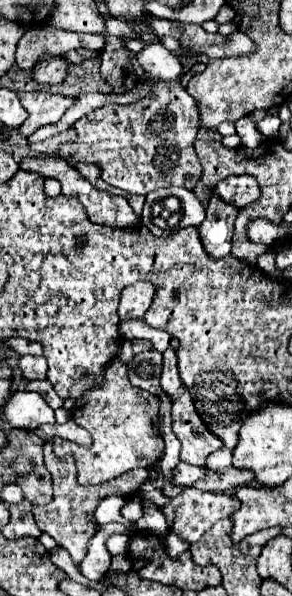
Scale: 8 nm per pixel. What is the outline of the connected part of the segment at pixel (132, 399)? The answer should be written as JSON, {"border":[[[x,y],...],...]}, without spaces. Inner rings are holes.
{"border":[[[114,360],[106,368],[106,380],[102,386],[96,386],[88,390],[84,396],[80,396],[74,404],[72,418],[82,428],[90,430],[92,434],[92,446],[84,448],[70,440],[54,438],[54,454],[58,458],[74,456],[78,482],[88,484],[100,484],[118,478],[120,474],[134,470],[134,468],[148,468],[154,466],[164,452],[164,440],[158,430],[158,410],[160,402],[156,396],[146,394],[139,388],[132,386],[126,372],[124,362]]]}

